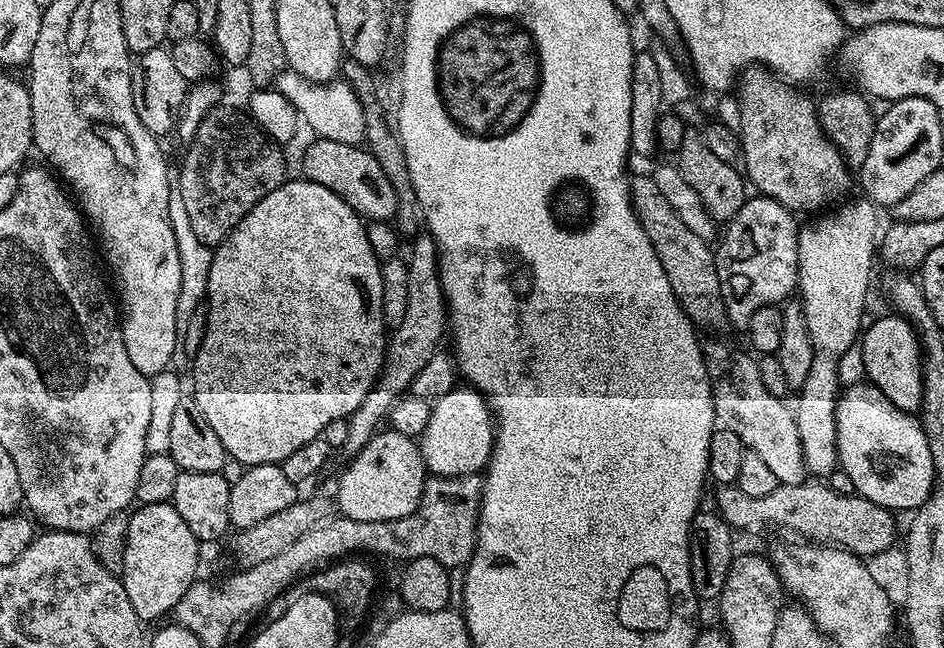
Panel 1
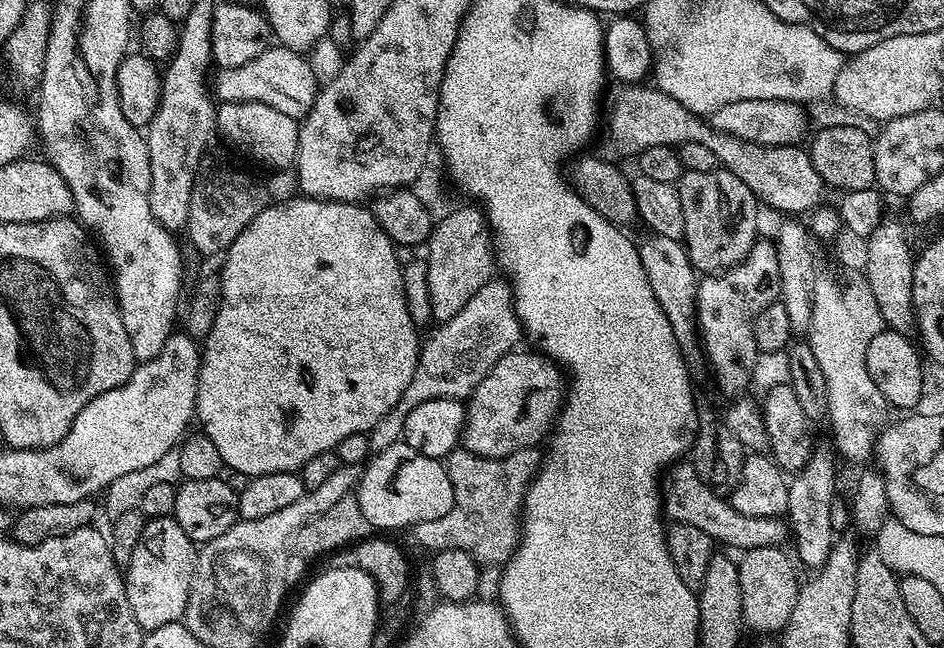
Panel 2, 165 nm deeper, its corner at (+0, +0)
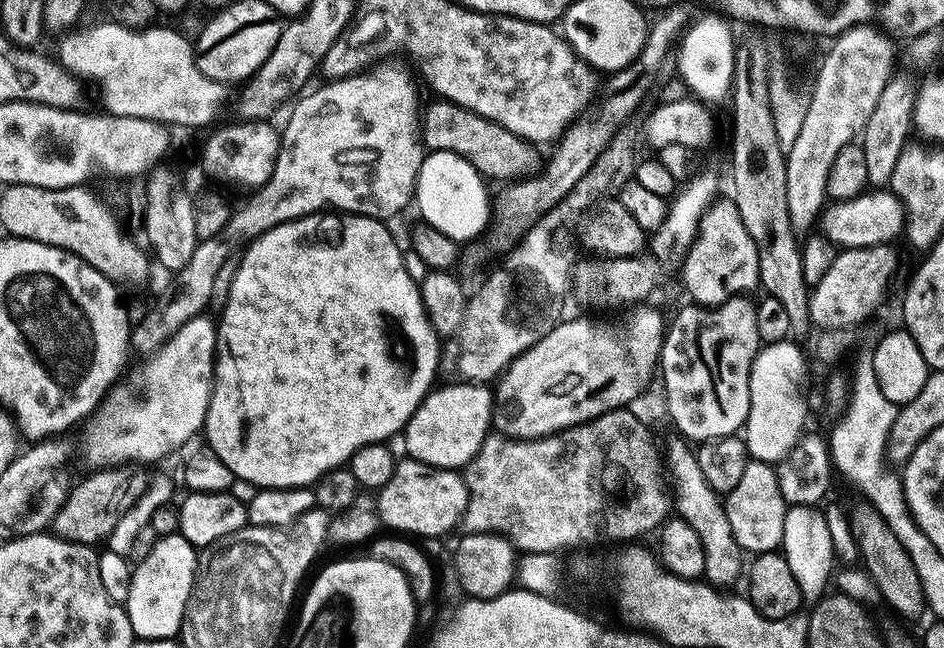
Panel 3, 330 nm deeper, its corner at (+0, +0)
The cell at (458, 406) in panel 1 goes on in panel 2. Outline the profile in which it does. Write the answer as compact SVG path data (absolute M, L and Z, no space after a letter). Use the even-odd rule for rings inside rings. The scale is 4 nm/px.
M509 350L478 382L466 401L466 415L464 418L464 435L462 447L478 454L482 458L502 458L506 454L514 454L523 448L539 445L539 440L551 433L566 395L566 376L558 367L555 360L548 359L535 351L520 352Z

